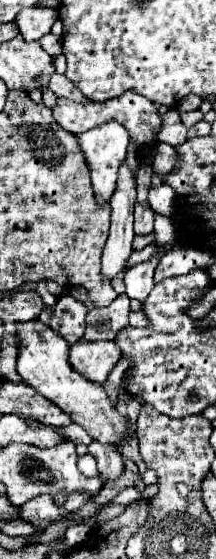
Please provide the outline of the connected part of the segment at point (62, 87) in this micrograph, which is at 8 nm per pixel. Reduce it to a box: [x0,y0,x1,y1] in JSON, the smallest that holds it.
[48,74,84,102]

